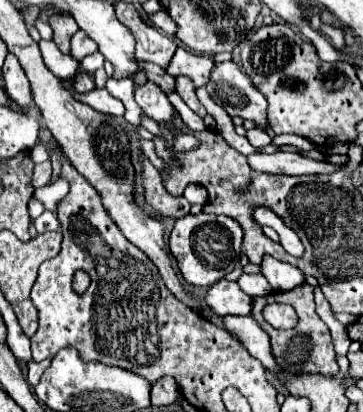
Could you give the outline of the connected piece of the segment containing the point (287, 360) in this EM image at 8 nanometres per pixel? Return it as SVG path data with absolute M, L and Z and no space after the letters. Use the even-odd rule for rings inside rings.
M302 284L294 290L288 292L272 292L268 296L254 296L252 298L252 318L260 324L260 328L264 328L264 332L268 332L270 336L270 344L272 344L272 354L276 356L276 362L280 364L280 370L292 372L292 374L322 374L322 376L336 376L338 372L338 364L334 360L334 346L330 340L330 332L328 326L320 320L320 316L314 310L314 294L312 294L312 286L310 284ZM270 302L280 302L280 304L292 304L296 306L296 314L298 314L298 324L294 330L276 330L272 326L268 326L262 318L262 306L270 304Z

